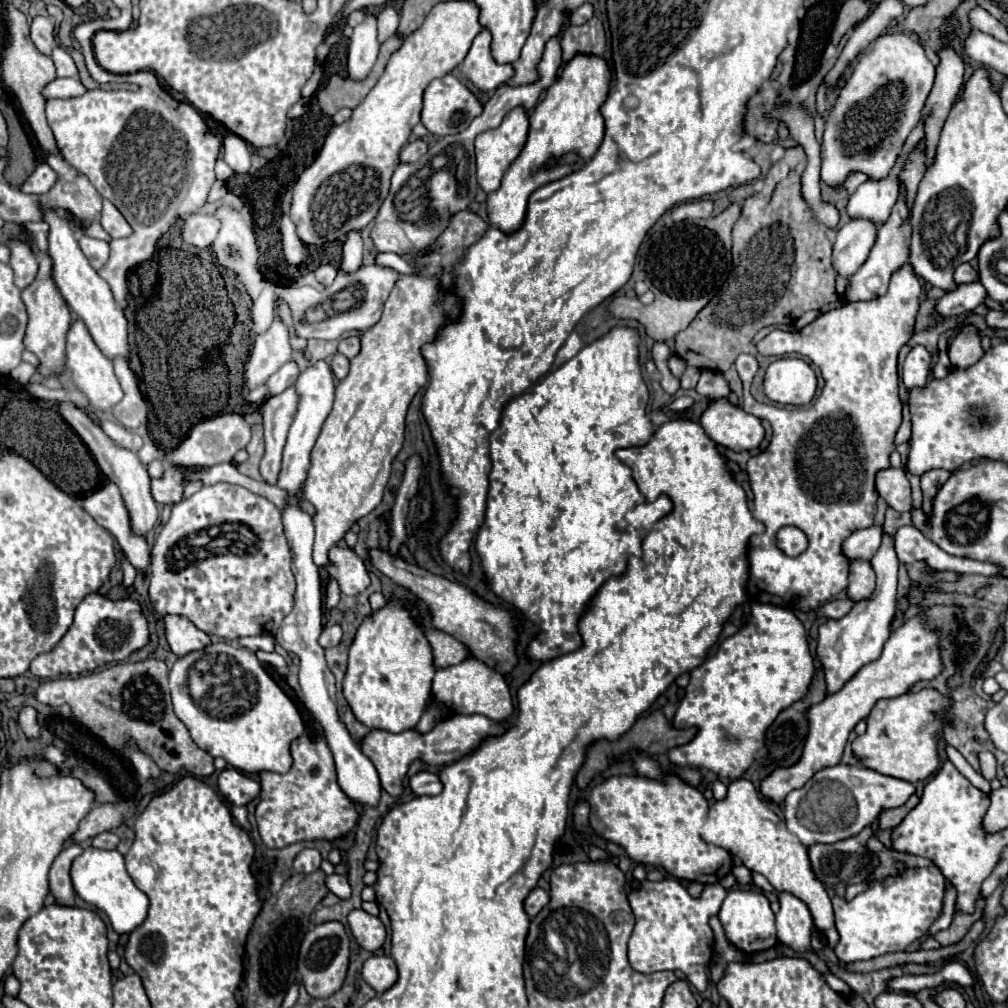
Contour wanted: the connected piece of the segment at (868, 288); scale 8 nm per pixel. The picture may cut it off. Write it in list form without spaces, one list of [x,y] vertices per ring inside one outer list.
[[[900,191],[898,201],[892,207],[892,215],[884,227],[878,229],[878,239],[876,245],[870,251],[870,257],[866,263],[850,277],[850,285],[846,289],[846,299],[848,301],[870,301],[876,297],[882,297],[888,291],[888,283],[892,277],[892,271],[898,271],[906,261],[908,261],[908,239],[912,237],[912,225],[910,225],[910,211],[904,207],[904,191]]]

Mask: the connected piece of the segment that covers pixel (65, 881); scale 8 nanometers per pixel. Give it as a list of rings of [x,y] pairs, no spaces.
[[[72,843],[66,849],[62,849],[62,853],[52,863],[50,891],[54,893],[56,903],[62,903],[62,905],[74,903],[74,887],[72,887],[72,879],[70,879],[70,867],[72,867],[74,857],[78,857],[80,853],[82,853],[82,847],[78,843]]]

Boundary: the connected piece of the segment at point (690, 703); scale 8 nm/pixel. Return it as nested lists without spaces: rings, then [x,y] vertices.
[[[752,601],[750,621],[736,635],[722,641],[714,657],[708,657],[690,673],[690,685],[686,687],[686,695],[674,715],[674,727],[698,727],[698,731],[690,743],[668,752],[674,765],[708,769],[726,779],[740,779],[742,773],[752,765],[754,755],[760,751],[760,747],[764,747],[764,735],[772,725],[772,719],[776,719],[784,707],[804,699],[814,677],[814,659],[808,649],[802,621],[790,611],[792,609],[788,607]]]

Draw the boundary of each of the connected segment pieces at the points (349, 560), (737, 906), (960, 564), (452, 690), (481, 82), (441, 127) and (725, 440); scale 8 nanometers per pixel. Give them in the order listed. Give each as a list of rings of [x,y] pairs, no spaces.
[[[334,545],[328,551],[327,570],[338,583],[344,595],[358,595],[370,585],[370,577],[364,561],[349,547]]]
[[[728,891],[718,917],[720,917],[720,923],[726,931],[728,941],[746,953],[764,951],[778,941],[776,939],[776,925],[774,925],[774,911],[770,909],[770,903],[764,895],[758,895],[752,891]]]
[[[914,525],[900,527],[894,535],[896,541],[896,555],[900,563],[914,563],[924,561],[932,569],[940,571],[958,571],[958,573],[978,573],[988,577],[998,577],[998,567],[992,563],[982,563],[974,559],[952,557],[936,547],[930,539],[926,539]]]
[[[466,659],[458,665],[436,669],[436,677],[432,683],[432,695],[434,699],[442,701],[454,713],[464,713],[464,715],[478,713],[492,721],[506,721],[514,713],[508,683],[504,681],[500,673],[496,673],[494,669],[490,669],[486,663],[478,659]]]
[[[482,31],[474,39],[464,63],[460,65],[460,71],[482,91],[494,91],[496,87],[504,85],[508,79],[512,79],[514,71],[512,65],[508,63],[500,65],[494,61],[490,45],[492,45],[490,31]]]
[[[444,75],[440,79],[434,79],[426,91],[424,91],[424,109],[422,109],[422,123],[426,125],[426,129],[434,135],[452,135],[452,133],[460,133],[468,127],[468,123],[478,117],[482,113],[482,105],[476,99],[476,95],[462,85],[454,75]]]
[[[726,397],[710,401],[708,409],[702,413],[700,425],[718,445],[734,451],[750,451],[764,439],[762,421],[738,409]]]

